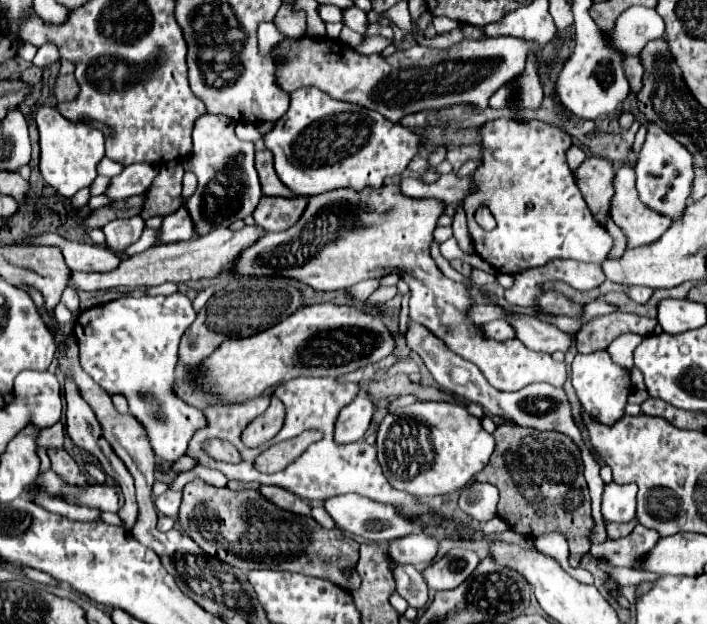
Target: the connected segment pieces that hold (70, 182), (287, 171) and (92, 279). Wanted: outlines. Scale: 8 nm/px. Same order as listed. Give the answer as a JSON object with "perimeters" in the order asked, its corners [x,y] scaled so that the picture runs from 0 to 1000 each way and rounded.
{"perimeters":[[[[57,171],[51,181],[57,213],[57,277],[62,290],[85,313],[102,316],[110,303],[127,300],[136,287],[136,264],[147,252],[147,216],[124,197],[91,191],[79,171]]],[[[427,139],[410,149],[410,175],[388,197],[385,210],[373,216],[373,232],[388,245],[388,271],[410,306],[421,313],[453,313],[484,300],[501,306],[512,306],[515,300],[540,300],[546,284],[566,280],[577,268],[583,252],[591,248],[594,232],[600,232],[600,223],[583,207],[543,191],[535,178],[470,159],[447,139]]],[[[356,361],[345,364],[342,370],[325,370],[325,367],[303,367],[294,377],[260,386],[260,389],[229,389],[218,393],[195,409],[187,409],[164,428],[164,434],[147,434],[147,438],[113,438],[102,434],[99,457],[113,466],[144,466],[144,463],[161,463],[161,460],[215,460],[229,454],[263,454],[277,450],[286,444],[306,444],[311,434],[328,428],[331,415],[339,409],[342,399],[356,393],[371,377],[371,367]]]]}

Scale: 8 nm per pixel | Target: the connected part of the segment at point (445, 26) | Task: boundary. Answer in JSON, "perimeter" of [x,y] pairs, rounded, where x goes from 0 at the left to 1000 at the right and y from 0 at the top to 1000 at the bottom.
{"perimeter":[[[611,24],[611,40],[620,53],[628,53],[628,50],[645,46],[653,38],[648,37],[648,34],[634,30],[634,27],[617,27],[617,24]]]}

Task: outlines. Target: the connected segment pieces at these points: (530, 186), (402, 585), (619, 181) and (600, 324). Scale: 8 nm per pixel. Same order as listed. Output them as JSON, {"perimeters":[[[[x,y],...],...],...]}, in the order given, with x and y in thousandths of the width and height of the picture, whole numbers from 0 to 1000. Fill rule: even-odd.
{"perimeters":[[[[707,188],[687,194],[676,210],[682,220],[679,264],[668,280],[679,287],[679,306],[668,306],[668,313],[653,322],[673,405],[704,438],[721,441],[767,428],[781,415],[851,421],[866,402],[868,383],[843,357],[801,261],[809,220],[761,191],[733,197]],[[679,325],[693,332],[704,357],[702,367],[685,370],[670,354],[670,338]]],[[[563,905],[557,912],[557,928],[560,928],[560,950],[569,954],[577,970],[583,973],[597,973],[605,963],[605,938],[600,934],[597,918],[583,909],[583,905]]],[[[880,264],[868,280],[868,313],[863,329],[863,348],[874,364],[880,364],[888,380],[888,396],[917,393],[928,386],[950,357],[942,345],[922,338],[902,319],[900,306],[900,277]]],[[[860,502],[835,511],[815,534],[815,559],[818,566],[837,566],[846,559],[857,559],[874,537],[880,534],[908,534],[917,537],[928,524],[928,511],[894,505],[894,502]]]]}

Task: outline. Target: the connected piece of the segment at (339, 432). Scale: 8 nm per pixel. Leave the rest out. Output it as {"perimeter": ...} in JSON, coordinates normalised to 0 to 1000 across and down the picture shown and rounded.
{"perimeter":[[[506,633],[492,652],[487,652],[475,671],[472,704],[475,710],[501,710],[515,700],[529,668],[529,646],[518,633]]]}

